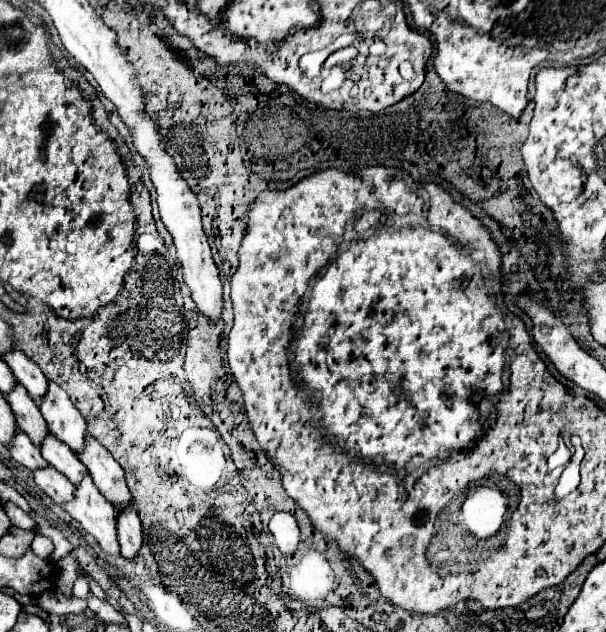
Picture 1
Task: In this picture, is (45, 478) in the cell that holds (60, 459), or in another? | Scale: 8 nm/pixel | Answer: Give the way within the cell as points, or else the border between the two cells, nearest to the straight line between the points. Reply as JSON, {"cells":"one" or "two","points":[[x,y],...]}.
{"cells":"two","points":[[48,466],[55,467],[55,469],[62,471],[63,475],[66,475],[67,479],[69,479],[69,481],[71,481],[73,485],[76,485]]}

